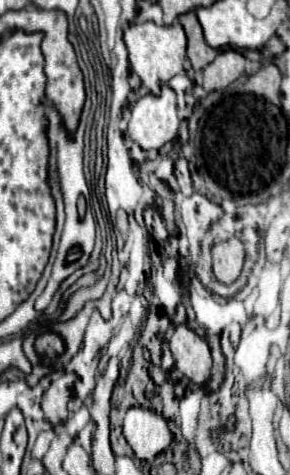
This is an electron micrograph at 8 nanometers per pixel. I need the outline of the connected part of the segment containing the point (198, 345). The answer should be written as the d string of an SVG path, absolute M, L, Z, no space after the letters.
M177 326L171 338L171 352L175 368L195 384L205 384L211 378L211 350L203 338L199 338L187 326Z

